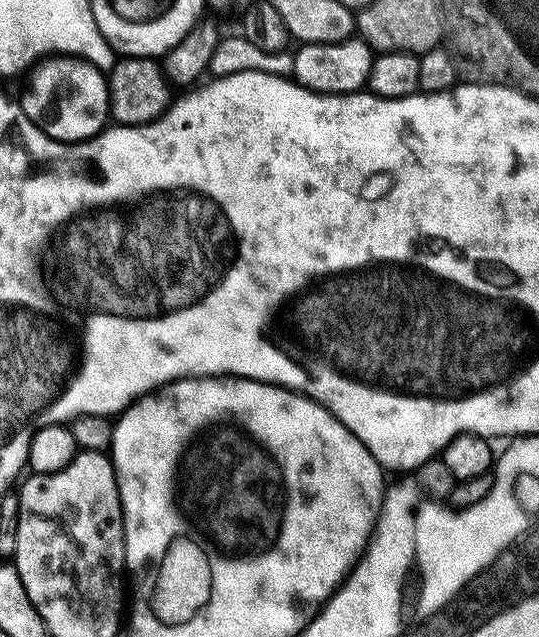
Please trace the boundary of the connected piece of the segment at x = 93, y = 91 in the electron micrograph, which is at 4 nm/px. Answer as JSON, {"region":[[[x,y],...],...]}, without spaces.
{"region":[[[49,58],[40,63],[30,76],[31,85],[24,90],[23,96],[21,95],[23,113],[25,118],[29,118],[29,122],[33,122],[49,138],[61,140],[64,144],[78,144],[98,136],[108,127],[111,110],[109,80],[98,68],[75,58]]]}

